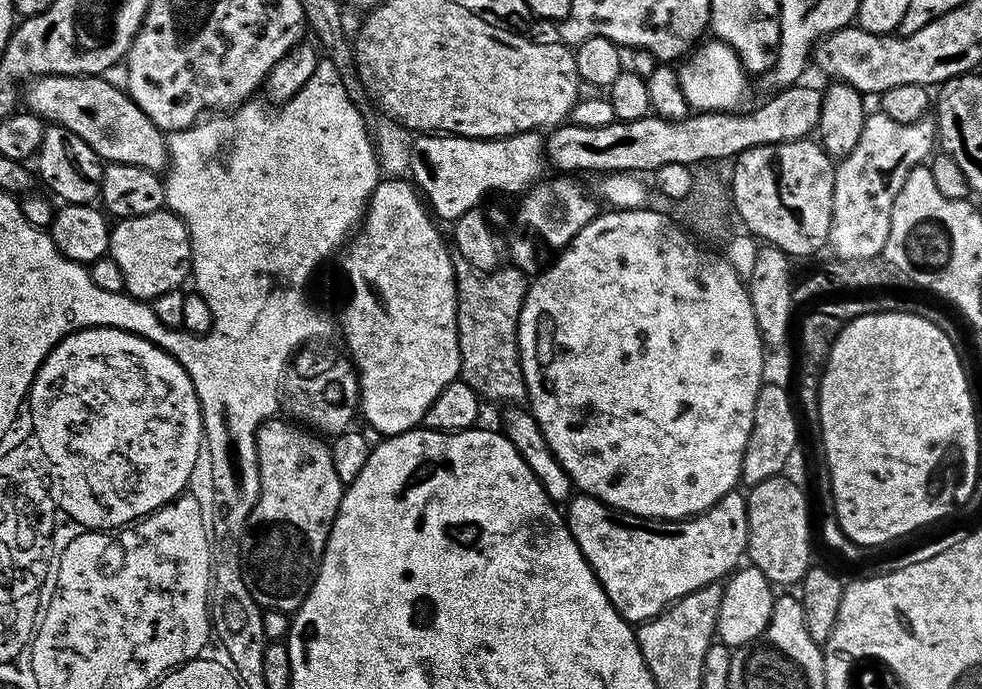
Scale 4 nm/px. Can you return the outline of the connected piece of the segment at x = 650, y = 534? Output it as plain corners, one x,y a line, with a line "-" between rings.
734,491
708,512
673,522
643,520
580,494
567,505
566,519
618,614
639,626
661,616
683,596
717,584
741,567
740,559
748,550
748,502
740,495

